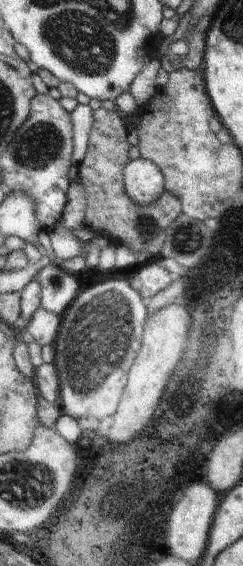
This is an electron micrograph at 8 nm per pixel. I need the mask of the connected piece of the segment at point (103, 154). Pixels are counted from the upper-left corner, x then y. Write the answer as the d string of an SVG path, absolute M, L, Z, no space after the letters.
M99 108L95 113L95 124L89 139L87 156L77 165L78 177L85 186L87 210L82 226L92 233L108 238L115 245L125 246L139 260L146 257L161 255L160 248L167 238L167 230L182 213L181 200L165 191L161 198L149 206L139 206L127 192L121 180L121 168L129 162L127 142L127 124L125 116L117 109Z

